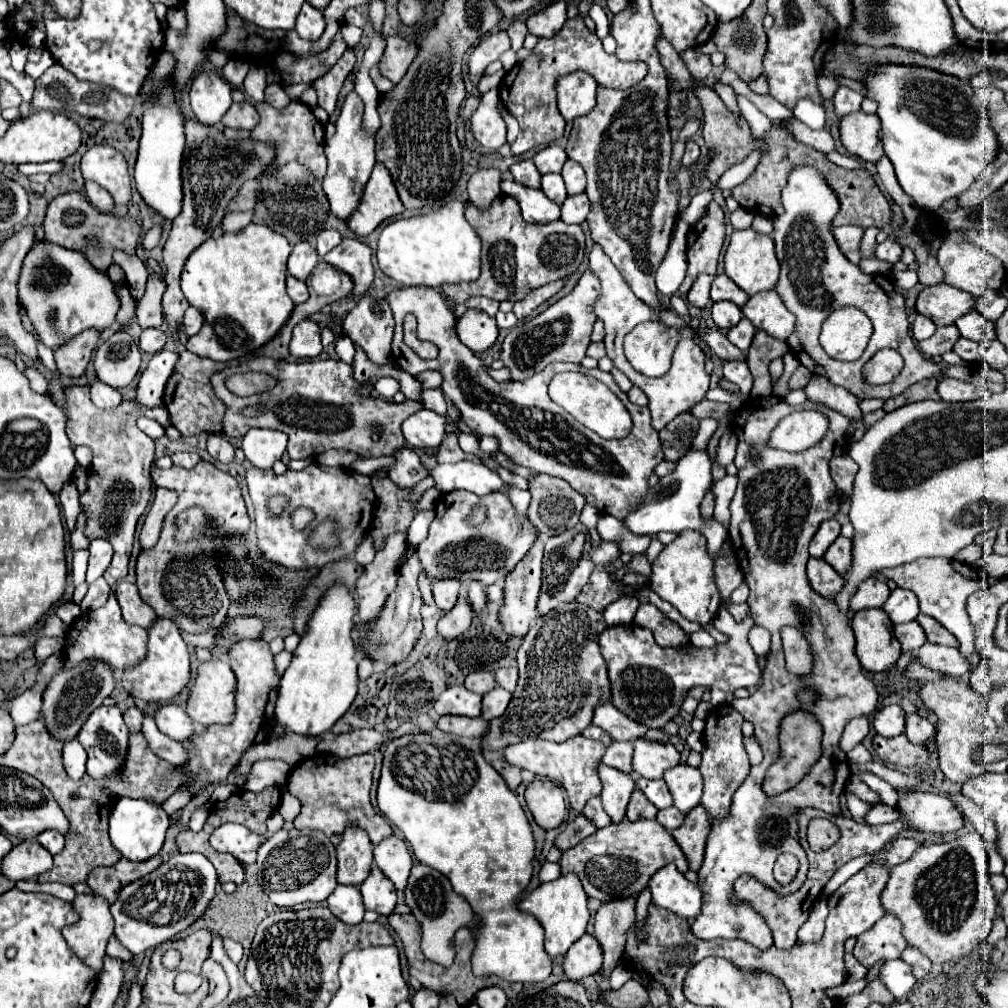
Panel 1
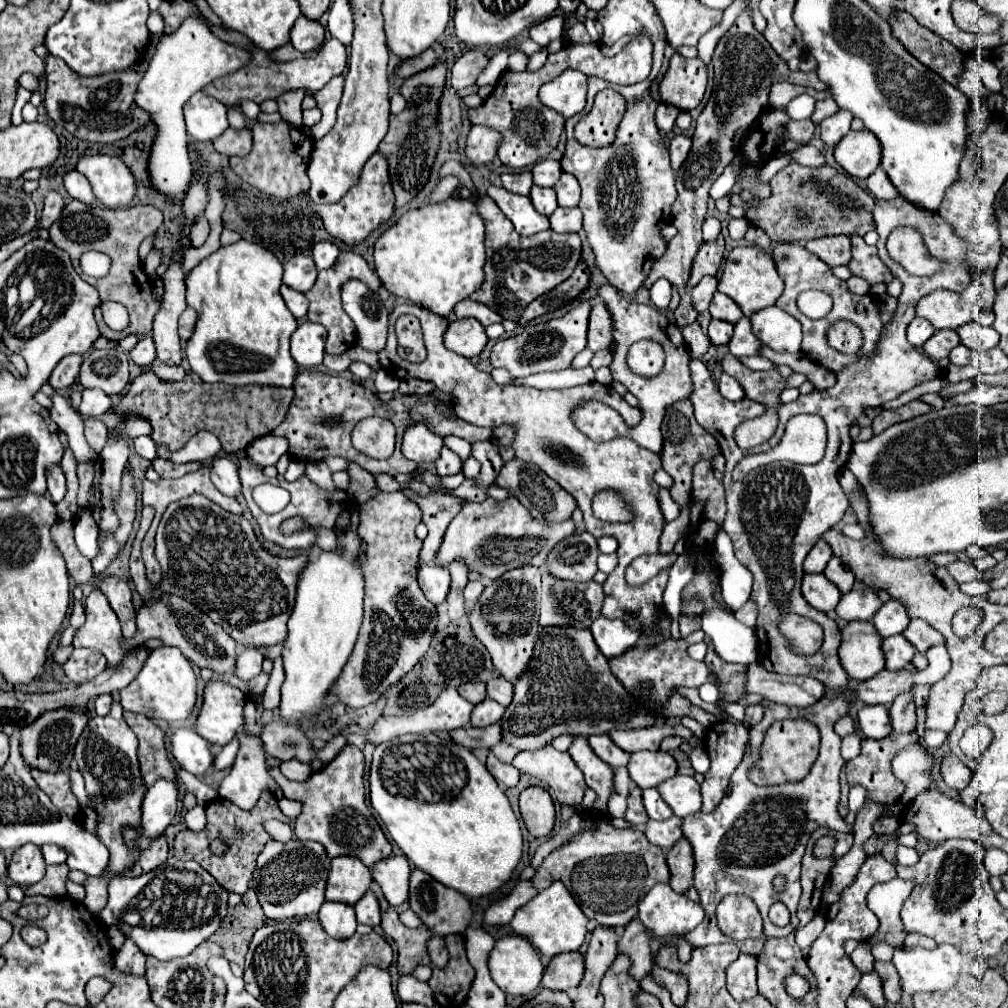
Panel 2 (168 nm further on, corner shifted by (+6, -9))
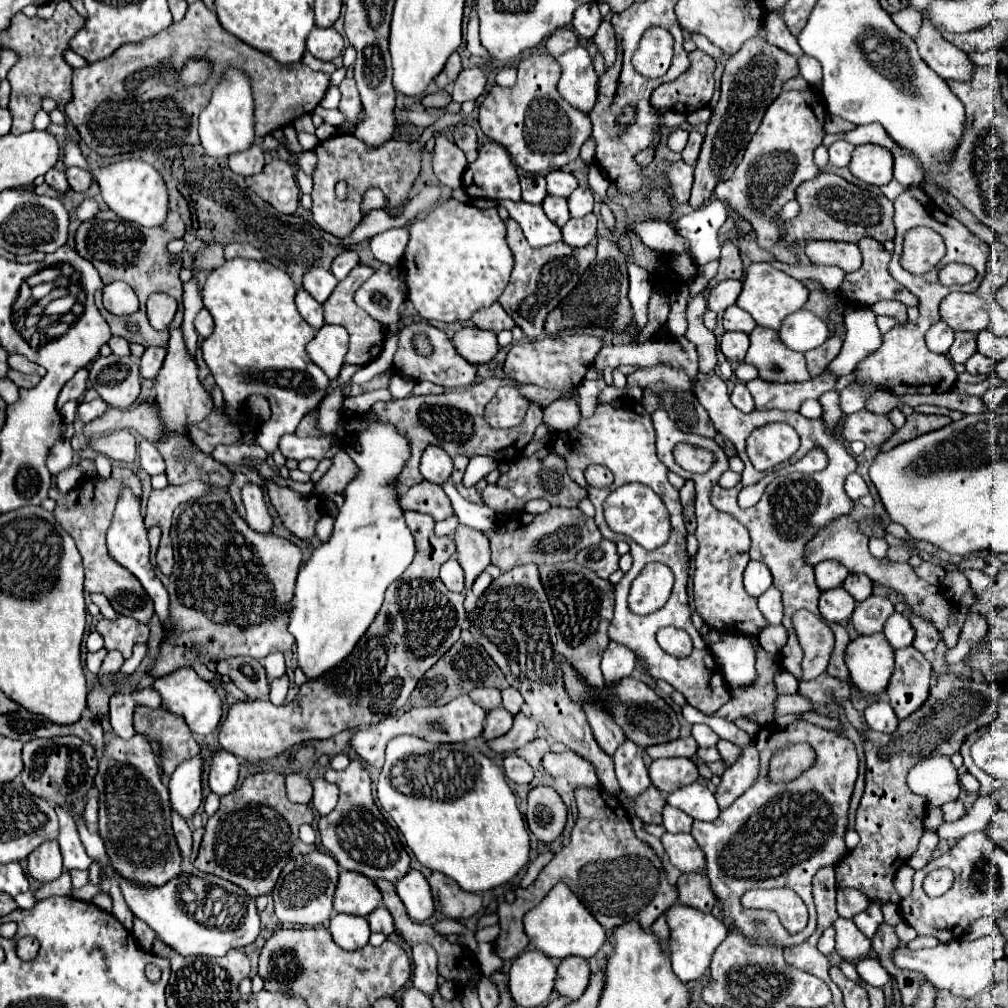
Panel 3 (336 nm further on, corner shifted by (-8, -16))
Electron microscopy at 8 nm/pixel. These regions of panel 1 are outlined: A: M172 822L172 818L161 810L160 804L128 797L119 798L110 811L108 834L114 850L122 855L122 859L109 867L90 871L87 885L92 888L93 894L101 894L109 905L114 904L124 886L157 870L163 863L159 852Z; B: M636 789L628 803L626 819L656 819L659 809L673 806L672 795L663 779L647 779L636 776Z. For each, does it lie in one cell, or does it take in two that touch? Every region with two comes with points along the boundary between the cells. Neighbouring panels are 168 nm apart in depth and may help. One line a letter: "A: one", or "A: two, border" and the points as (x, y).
A: two, border (158, 855), (138, 862), (122, 858)
B: two, border (636, 789), (647, 798), (658, 809)

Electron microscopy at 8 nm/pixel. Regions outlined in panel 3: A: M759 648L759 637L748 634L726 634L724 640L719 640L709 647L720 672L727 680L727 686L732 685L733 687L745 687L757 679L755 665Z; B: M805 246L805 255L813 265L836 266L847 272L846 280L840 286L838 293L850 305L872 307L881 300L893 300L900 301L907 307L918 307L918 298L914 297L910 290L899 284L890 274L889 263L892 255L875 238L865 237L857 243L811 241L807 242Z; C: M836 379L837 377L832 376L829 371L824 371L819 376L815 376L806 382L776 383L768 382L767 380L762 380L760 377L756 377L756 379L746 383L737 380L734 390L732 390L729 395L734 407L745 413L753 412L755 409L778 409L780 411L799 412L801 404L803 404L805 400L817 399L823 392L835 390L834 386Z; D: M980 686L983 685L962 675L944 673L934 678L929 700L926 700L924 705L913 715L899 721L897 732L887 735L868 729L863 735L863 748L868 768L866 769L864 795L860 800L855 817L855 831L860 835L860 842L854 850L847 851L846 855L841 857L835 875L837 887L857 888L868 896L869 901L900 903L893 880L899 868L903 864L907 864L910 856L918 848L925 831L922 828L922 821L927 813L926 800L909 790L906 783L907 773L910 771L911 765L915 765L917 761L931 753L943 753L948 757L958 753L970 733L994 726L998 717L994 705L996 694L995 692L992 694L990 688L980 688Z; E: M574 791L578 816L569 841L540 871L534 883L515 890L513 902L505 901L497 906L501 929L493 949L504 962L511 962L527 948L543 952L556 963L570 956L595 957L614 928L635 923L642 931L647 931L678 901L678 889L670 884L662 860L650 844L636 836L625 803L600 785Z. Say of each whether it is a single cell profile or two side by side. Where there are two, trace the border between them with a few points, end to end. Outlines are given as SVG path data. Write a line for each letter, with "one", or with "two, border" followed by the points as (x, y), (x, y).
A: one
B: two, border (857, 242), (862, 258), (861, 265), (855, 271), (847, 273)
C: two, border (746, 383), (745, 385), (751, 393), (755, 408)
D: one
E: two, border (608, 932), (569, 887), (560, 881), (522, 918), (523, 930), (530, 947)

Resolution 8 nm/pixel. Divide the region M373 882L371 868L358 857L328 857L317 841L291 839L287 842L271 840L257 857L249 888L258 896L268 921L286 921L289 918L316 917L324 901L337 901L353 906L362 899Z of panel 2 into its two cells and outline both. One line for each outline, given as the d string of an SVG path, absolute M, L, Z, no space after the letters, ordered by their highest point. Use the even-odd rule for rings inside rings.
M291 839L287 842L271 840L257 857L249 888L258 896L268 921L286 921L289 918L316 917L325 899L325 890L331 867L322 844L317 841Z
M358 857L331 858L325 899L353 906L364 897L372 882L371 868L366 867Z

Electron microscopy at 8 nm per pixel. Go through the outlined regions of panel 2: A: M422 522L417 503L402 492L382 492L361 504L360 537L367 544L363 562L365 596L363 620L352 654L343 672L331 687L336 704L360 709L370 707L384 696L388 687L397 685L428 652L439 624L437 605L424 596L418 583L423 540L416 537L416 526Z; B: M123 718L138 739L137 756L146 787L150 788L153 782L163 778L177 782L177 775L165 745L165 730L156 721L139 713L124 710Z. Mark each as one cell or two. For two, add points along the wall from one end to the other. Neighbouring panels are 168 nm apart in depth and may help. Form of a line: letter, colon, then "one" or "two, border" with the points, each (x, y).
A: one
B: one

